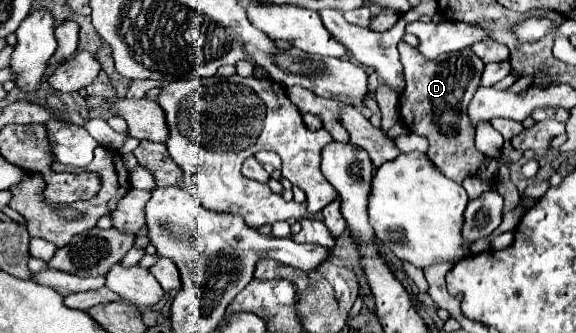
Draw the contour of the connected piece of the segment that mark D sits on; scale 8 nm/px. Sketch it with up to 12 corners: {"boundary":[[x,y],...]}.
{"boundary":[[399,43],[399,119],[455,183],[485,155],[465,113],[483,61]]}

